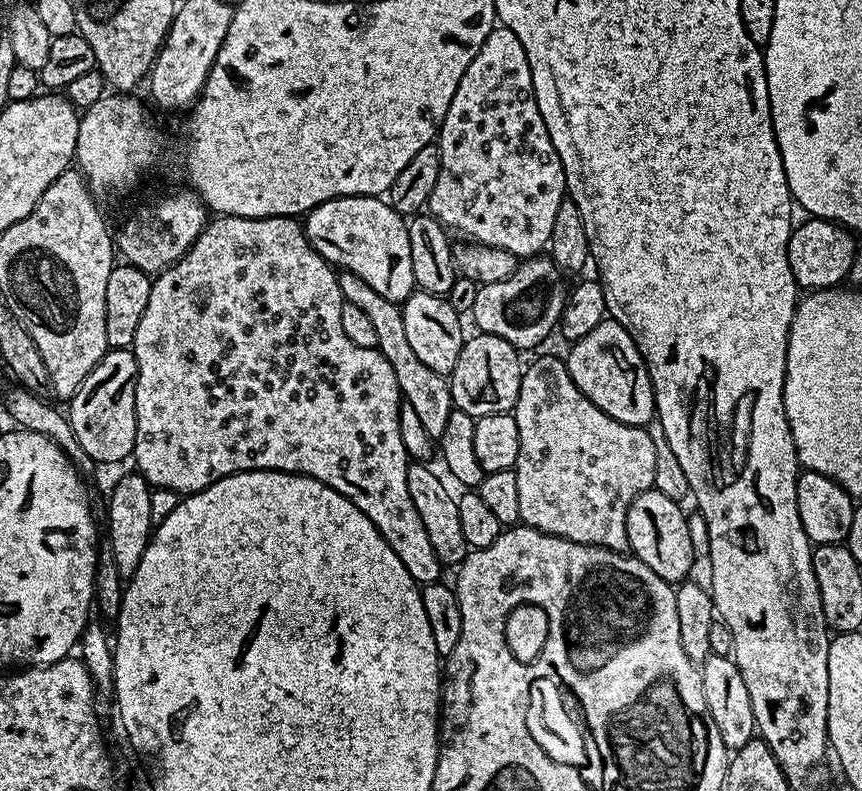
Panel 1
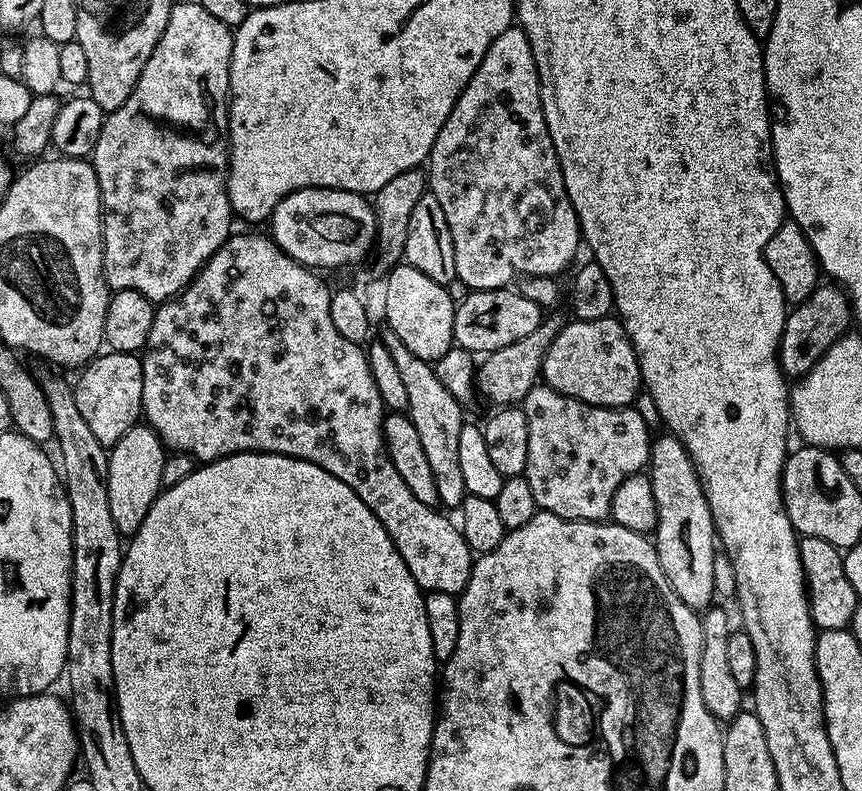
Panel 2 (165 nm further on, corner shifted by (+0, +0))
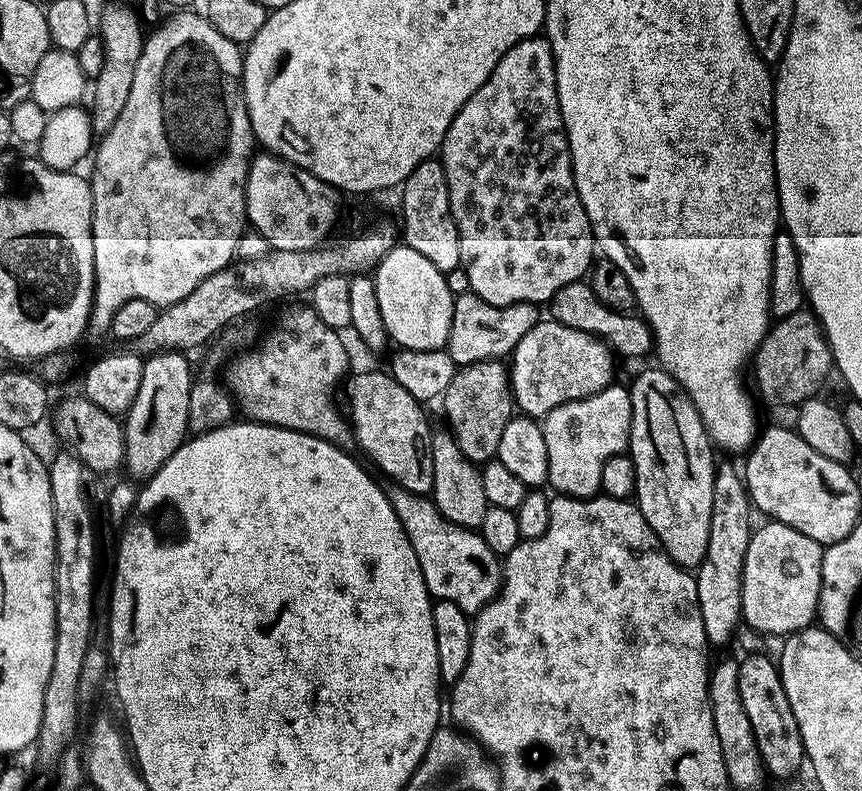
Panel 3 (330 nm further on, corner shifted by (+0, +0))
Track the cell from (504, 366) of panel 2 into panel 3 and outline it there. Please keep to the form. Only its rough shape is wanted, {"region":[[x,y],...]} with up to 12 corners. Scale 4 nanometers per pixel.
{"region":[[503,359],[457,367],[447,427],[475,465],[514,415]]}

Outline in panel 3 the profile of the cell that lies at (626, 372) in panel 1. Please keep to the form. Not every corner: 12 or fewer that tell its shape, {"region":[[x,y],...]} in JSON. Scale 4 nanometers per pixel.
{"region":[[541,319],[510,353],[515,407],[542,418],[613,383],[599,336]]}

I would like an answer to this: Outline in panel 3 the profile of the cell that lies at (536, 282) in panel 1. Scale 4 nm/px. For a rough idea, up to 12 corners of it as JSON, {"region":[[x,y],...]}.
{"region":[[453,299],[446,350],[458,366],[507,357],[535,304]]}

